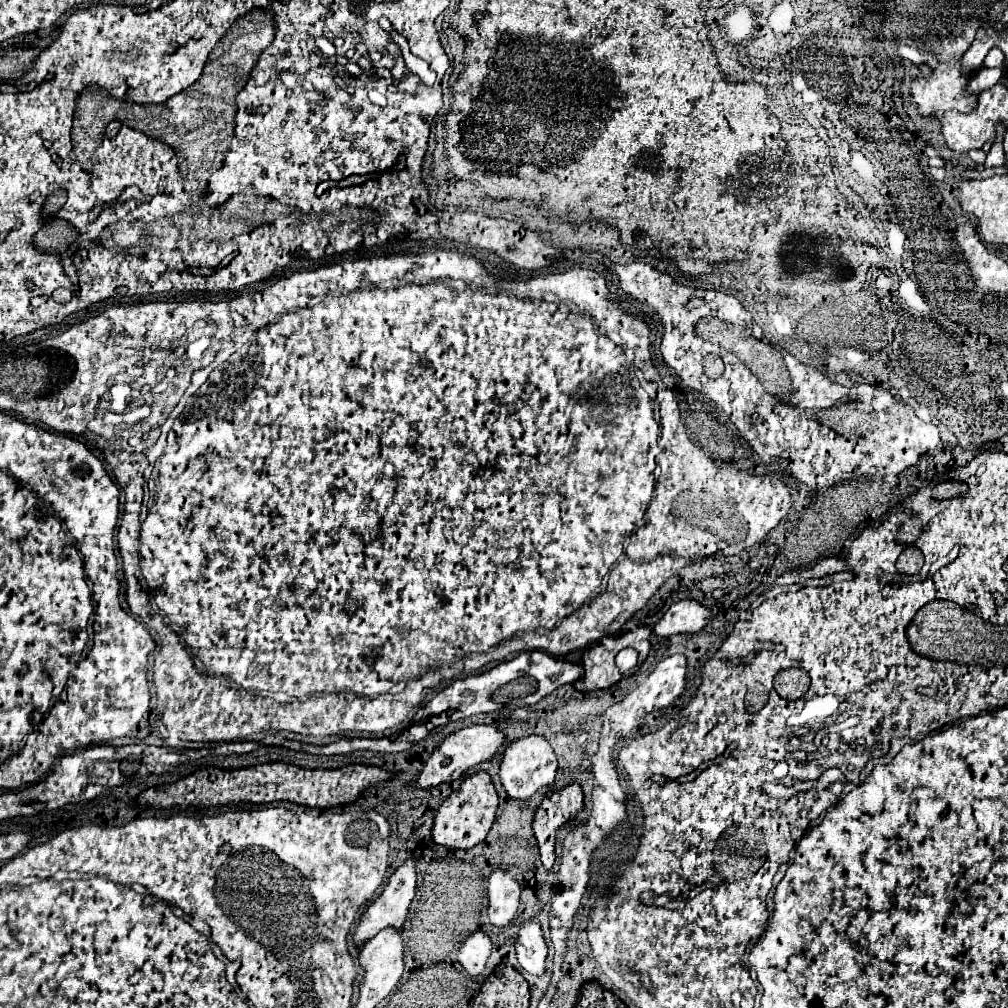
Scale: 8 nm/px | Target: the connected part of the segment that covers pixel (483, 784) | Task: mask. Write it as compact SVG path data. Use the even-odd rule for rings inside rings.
M476 772L468 776L458 792L454 792L438 810L436 820L434 820L434 830L432 830L432 840L436 844L448 846L448 848L474 848L480 842L486 840L494 820L496 820L496 810L498 810L498 792L492 784L490 774L486 772Z

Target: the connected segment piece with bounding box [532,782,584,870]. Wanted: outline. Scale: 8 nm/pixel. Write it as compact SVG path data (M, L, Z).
M576 782L566 786L562 792L550 792L544 798L542 806L538 808L532 826L538 840L542 864L548 870L552 870L556 862L556 852L554 852L556 832L564 824L574 820L582 810L584 810L584 794Z

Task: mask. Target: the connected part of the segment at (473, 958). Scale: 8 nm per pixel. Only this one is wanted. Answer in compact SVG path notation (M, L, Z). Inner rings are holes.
M482 930L474 932L470 938L472 940L466 940L464 946L460 948L458 960L470 976L480 976L486 968L486 962L490 958L490 954L492 954L492 940Z

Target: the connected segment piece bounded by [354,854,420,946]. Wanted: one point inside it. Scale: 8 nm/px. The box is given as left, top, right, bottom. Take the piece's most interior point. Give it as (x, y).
(395, 902)

